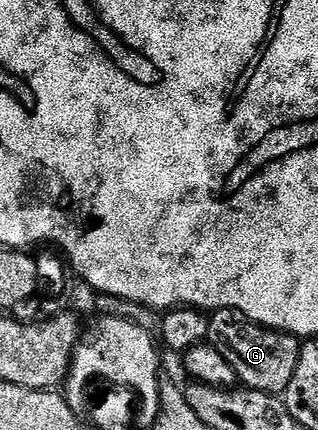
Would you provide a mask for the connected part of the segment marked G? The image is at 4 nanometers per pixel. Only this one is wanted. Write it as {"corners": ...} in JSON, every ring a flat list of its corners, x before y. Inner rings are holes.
{"corners":[[216,310,210,315,210,320,207,342,229,360,236,379,246,389,260,390,272,396,287,393,289,380,293,380,293,372,297,372,300,339,294,334,283,334,257,324,240,310]]}

